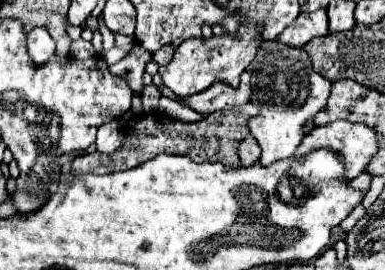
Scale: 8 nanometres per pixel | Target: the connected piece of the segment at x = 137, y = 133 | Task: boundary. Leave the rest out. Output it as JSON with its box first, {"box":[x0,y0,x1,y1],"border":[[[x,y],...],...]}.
{"box":[117,103,259,167],"border":[[[245,103],[241,107],[211,113],[207,119],[203,119],[199,123],[183,123],[183,121],[171,121],[171,119],[151,119],[149,115],[145,115],[143,119],[139,119],[135,123],[135,127],[131,127],[125,133],[125,143],[123,143],[123,147],[117,155],[125,157],[125,163],[129,167],[133,167],[137,163],[143,163],[151,157],[157,157],[161,153],[187,155],[197,163],[217,163],[219,161],[219,163],[229,165],[229,167],[241,167],[237,147],[239,147],[239,141],[249,135],[247,121],[255,115],[259,115],[259,109],[253,103]]]}

